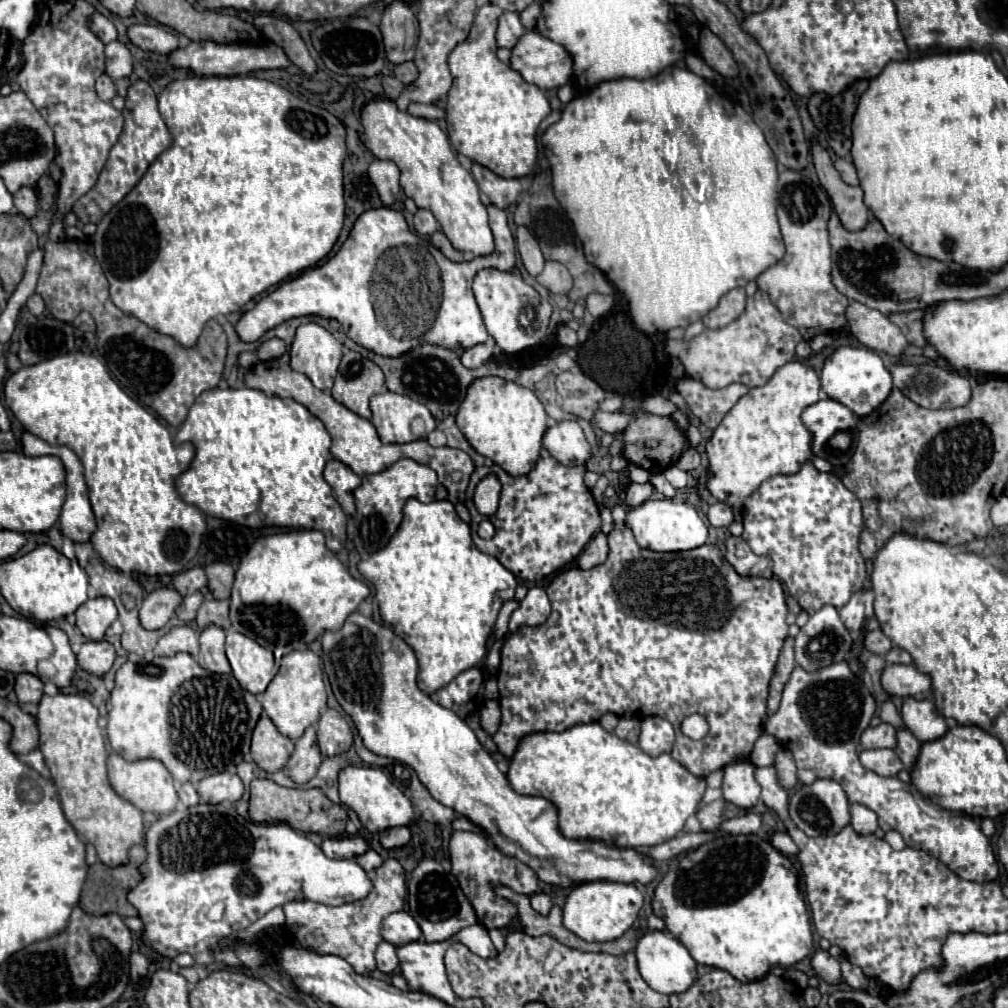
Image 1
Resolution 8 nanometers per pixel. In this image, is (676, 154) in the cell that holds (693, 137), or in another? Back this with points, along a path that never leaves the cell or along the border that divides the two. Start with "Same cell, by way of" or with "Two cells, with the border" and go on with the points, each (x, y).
Same cell, by way of (675, 142)

